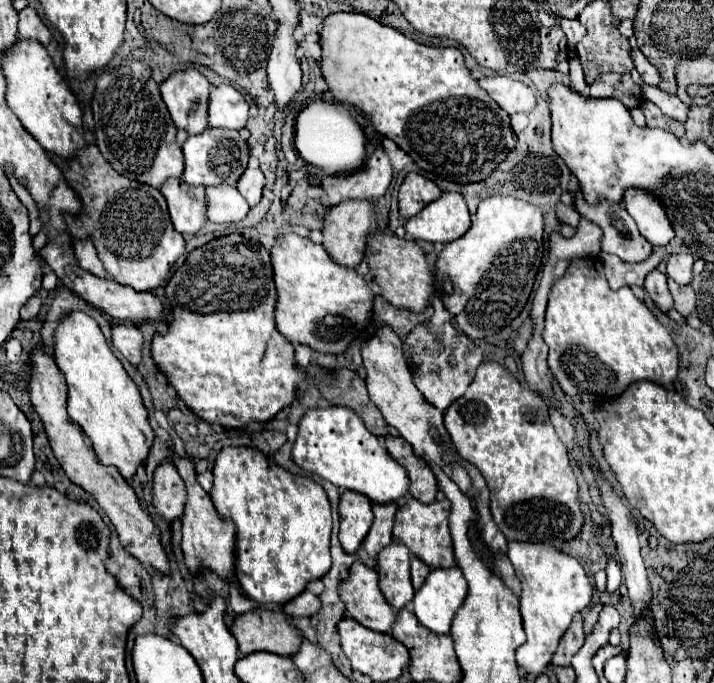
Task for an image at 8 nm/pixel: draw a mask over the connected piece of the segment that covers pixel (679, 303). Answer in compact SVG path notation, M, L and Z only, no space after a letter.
M668 278L668 288L674 298L674 310L682 316L688 316L696 308L696 294L692 292L692 286L680 286L672 278Z

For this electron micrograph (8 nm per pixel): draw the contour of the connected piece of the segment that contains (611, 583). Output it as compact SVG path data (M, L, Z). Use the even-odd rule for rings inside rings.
M608 560L606 574L608 574L608 588L606 588L606 592L614 592L620 586L620 582L622 582L620 566L614 560Z

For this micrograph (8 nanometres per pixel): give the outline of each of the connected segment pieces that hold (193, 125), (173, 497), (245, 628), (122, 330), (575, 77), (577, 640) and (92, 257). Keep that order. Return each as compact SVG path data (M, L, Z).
M186 68L186 70L176 70L172 72L162 84L160 84L162 100L168 106L168 112L176 124L178 130L186 130L190 136L204 132L208 128L208 92L210 92L210 82L206 80L204 74L200 74L196 68Z
M164 458L164 462L154 472L154 508L168 520L176 520L182 516L186 504L186 486L180 480L180 474L172 462L172 458Z
M256 608L238 614L230 626L232 636L238 642L238 652L248 656L252 652L274 652L280 656L290 656L300 646L300 630L292 626L286 614L270 612L266 608Z
M130 324L112 326L112 344L130 364L136 366L140 362L142 334L136 326L130 326Z
M570 58L570 86L572 86L576 92L586 94L588 84L584 82L584 76L582 76L582 66L580 66L578 58Z
M576 614L568 632L564 632L564 636L560 638L560 646L554 652L552 662L558 666L570 666L572 656L582 648L584 644L584 632L582 632L582 614Z
M74 240L74 250L76 250L76 258L84 270L88 270L96 276L102 276L102 278L110 278L108 272L104 272L104 266L102 266L102 262L100 262L100 258L90 242Z

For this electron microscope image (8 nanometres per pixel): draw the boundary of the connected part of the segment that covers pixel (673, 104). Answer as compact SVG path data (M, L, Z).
M634 68L631 71L631 77L642 90L642 96L650 102L654 102L656 106L660 106L660 110L666 114L666 116L672 116L676 118L678 122L684 122L686 120L686 114L688 114L688 106L684 106L684 102L678 98L678 96L672 96L672 94L666 94L662 90L658 90L656 86L648 86L644 84L640 74Z

